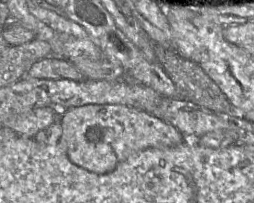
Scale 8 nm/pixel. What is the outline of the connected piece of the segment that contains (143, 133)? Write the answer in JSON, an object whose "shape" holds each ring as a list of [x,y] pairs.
{"shape":[[[86,104],[62,112],[61,142],[70,160],[76,165],[105,174],[132,154],[147,148],[166,148],[180,145],[186,137],[173,125],[151,113],[125,104]]]}

